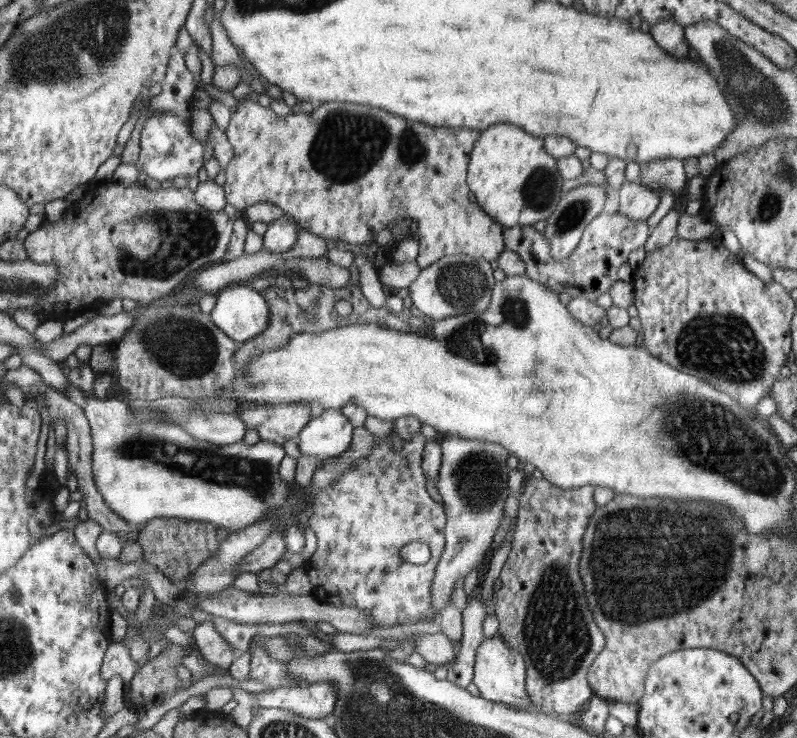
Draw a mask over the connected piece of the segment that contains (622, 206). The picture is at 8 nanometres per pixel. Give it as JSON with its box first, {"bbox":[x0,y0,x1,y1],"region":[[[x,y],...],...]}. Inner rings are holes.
{"bbox":[617,182,659,220],"region":[[[623,182],[619,188],[619,210],[617,214],[629,220],[647,220],[659,206],[659,194],[643,188],[639,182]]]}

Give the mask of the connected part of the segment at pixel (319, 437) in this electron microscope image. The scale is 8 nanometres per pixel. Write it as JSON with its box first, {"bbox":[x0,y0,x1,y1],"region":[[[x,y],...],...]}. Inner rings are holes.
{"bbox":[295,410,353,460],"region":[[[325,410],[299,432],[295,442],[301,456],[327,460],[349,450],[351,440],[353,426],[347,416],[341,410]]]}

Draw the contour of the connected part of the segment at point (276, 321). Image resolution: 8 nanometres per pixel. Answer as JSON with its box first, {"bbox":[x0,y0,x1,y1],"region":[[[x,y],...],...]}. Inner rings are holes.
{"bbox":[235,284,405,374],"region":[[[273,284],[265,290],[261,290],[259,294],[263,294],[263,298],[267,300],[267,306],[271,306],[271,320],[267,330],[261,336],[255,336],[253,340],[247,340],[245,344],[239,344],[235,350],[235,368],[237,374],[245,374],[245,366],[247,362],[255,356],[255,354],[263,354],[263,352],[271,352],[275,348],[283,348],[291,336],[295,334],[319,334],[319,332],[331,332],[333,328],[343,328],[349,324],[383,324],[385,328],[391,330],[403,330],[405,322],[401,322],[397,316],[389,314],[387,306],[383,308],[375,308],[367,302],[367,298],[361,296],[361,288],[359,286],[343,286],[339,290],[333,290],[329,286],[315,286],[315,284],[307,284],[307,288],[275,288]],[[345,300],[351,304],[351,312],[347,318],[339,318],[337,312],[333,310],[335,302]]]}

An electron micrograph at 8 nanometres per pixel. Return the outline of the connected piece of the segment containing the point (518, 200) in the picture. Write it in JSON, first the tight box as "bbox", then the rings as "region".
{"bbox":[467,124,563,228],"region":[[[493,124],[473,144],[471,164],[467,164],[471,196],[481,212],[491,216],[501,228],[529,228],[547,220],[563,196],[563,178],[557,172],[553,156],[543,148],[543,140],[513,124]]]}

